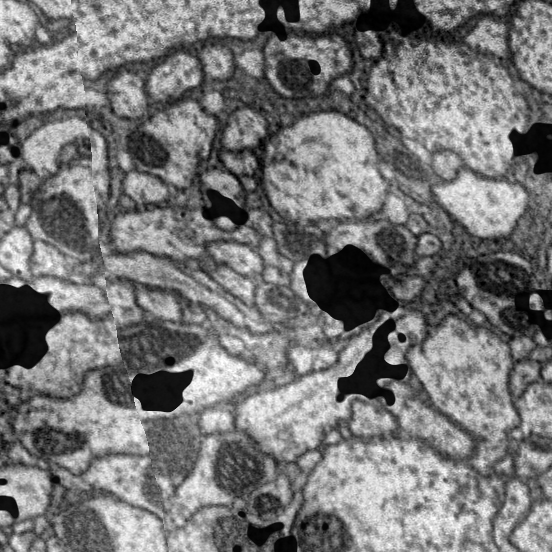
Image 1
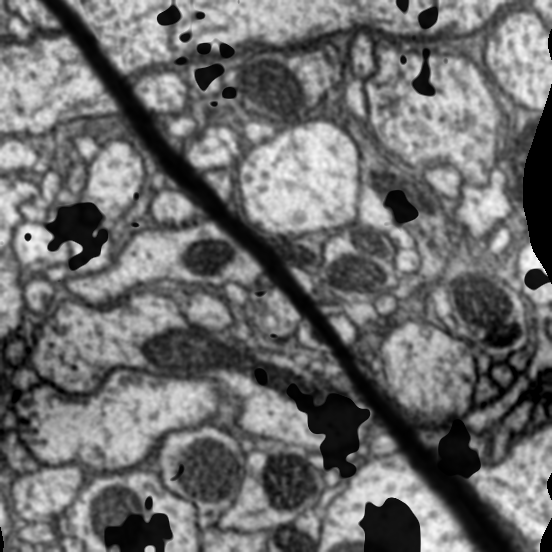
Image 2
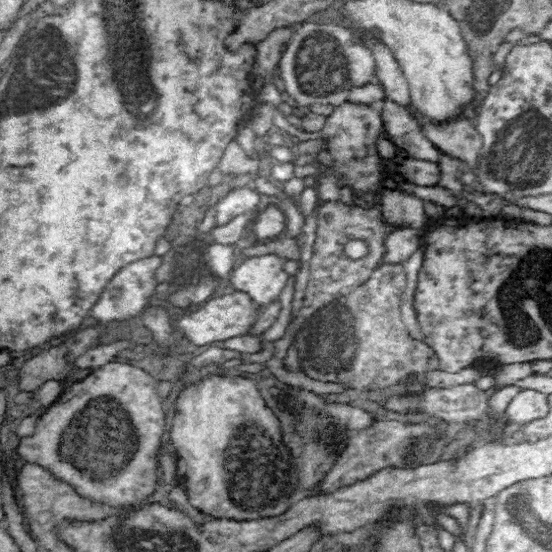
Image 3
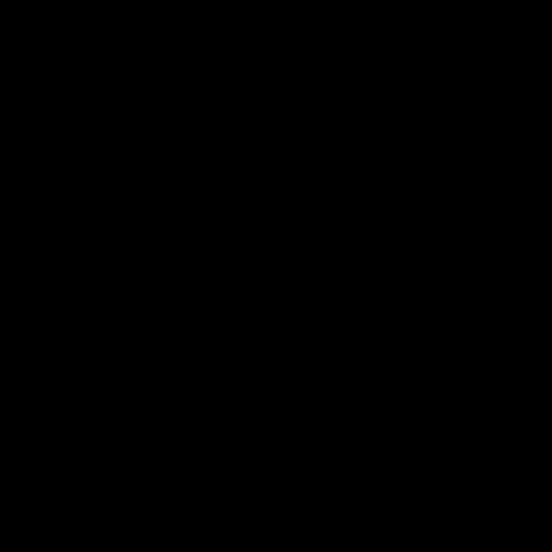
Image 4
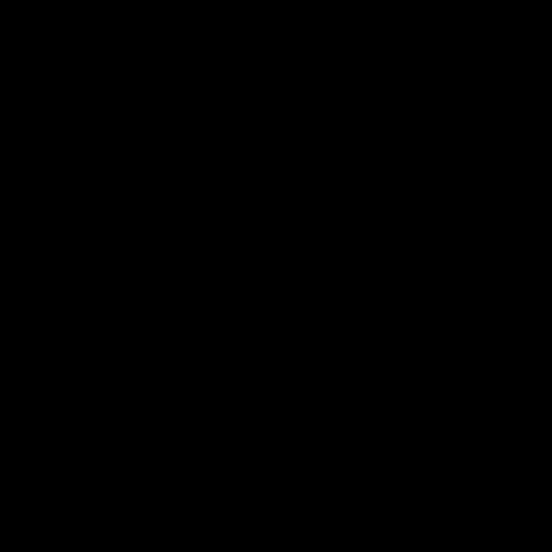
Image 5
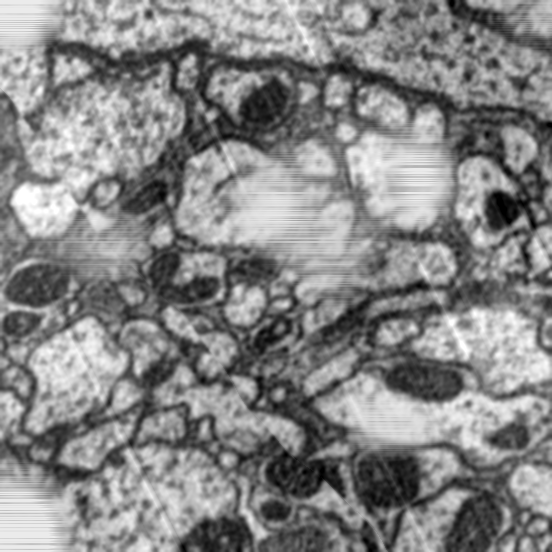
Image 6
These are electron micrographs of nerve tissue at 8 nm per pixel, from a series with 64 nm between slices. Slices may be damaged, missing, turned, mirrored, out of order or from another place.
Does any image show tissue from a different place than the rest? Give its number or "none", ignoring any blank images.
3

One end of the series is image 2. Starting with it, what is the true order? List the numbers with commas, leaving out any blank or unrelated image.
2, 6, 1

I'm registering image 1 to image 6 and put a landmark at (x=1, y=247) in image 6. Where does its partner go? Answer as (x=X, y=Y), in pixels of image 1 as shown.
(x=538, y=242)

